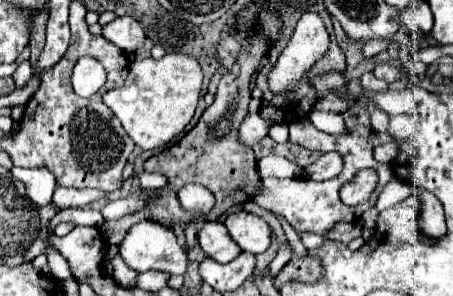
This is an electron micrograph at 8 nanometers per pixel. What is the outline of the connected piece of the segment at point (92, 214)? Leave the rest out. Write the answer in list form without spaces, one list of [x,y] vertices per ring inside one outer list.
[[[76,208],[76,210],[62,210],[54,220],[52,226],[54,228],[58,222],[74,222],[74,224],[84,224],[84,226],[102,226],[104,218],[98,210],[94,208]]]

